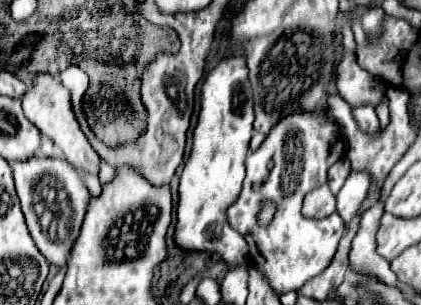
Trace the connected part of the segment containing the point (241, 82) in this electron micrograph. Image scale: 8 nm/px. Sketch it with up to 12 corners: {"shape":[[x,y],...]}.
{"shape":[[245,56],[205,78],[179,184],[175,242],[247,262],[227,224],[245,180]]}

